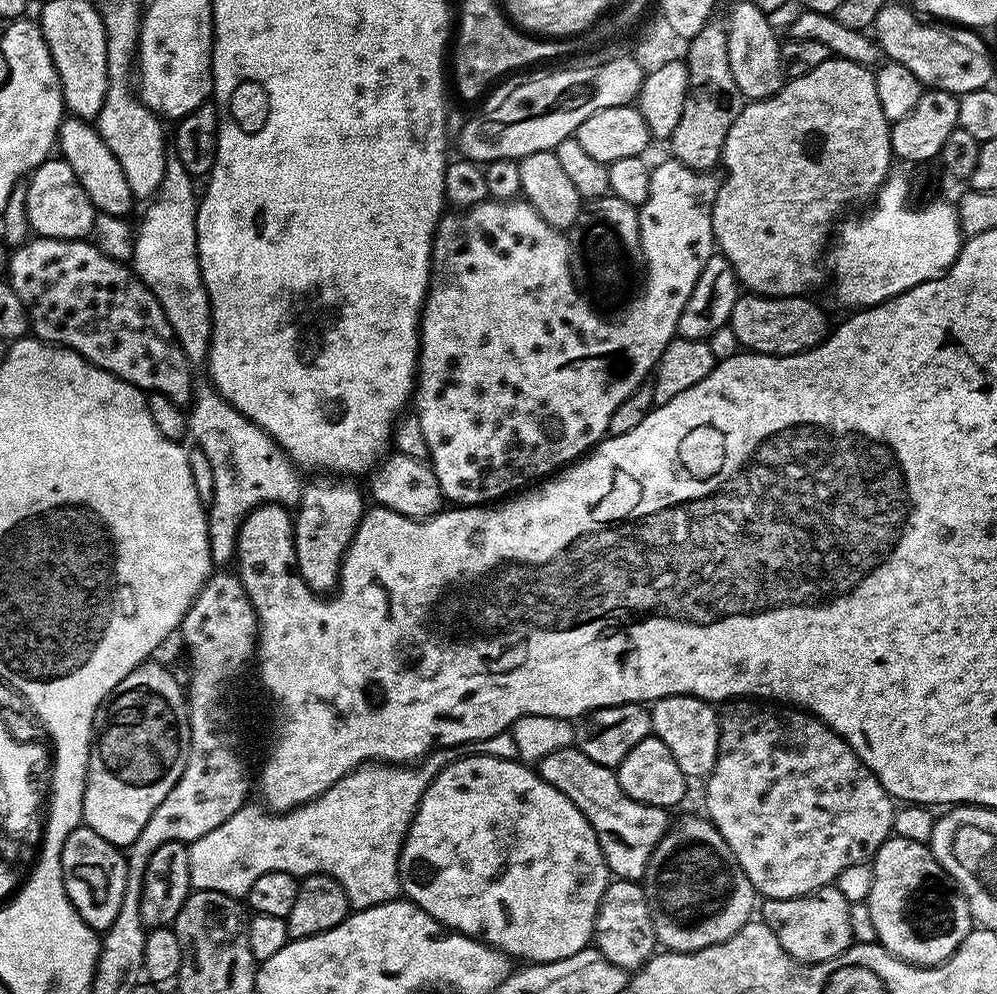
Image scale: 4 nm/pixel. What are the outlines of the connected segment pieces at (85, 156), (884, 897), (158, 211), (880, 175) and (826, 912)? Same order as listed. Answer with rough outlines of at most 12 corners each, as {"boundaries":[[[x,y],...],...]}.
{"boundaries":[[[65,119],[58,152],[97,213],[134,204],[118,158],[87,120]],[[893,835],[870,865],[878,943],[932,968],[972,931],[931,847]],[[174,158],[134,232],[130,267],[189,361],[212,307],[196,253],[198,188]],[[873,69],[745,103],[712,238],[758,296],[823,276],[893,171]],[[835,886],[765,899],[764,923],[797,964],[854,943]]]}

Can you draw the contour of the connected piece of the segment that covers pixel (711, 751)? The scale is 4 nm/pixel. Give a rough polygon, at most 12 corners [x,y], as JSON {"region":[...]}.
{"region":[[667,696],[650,708],[652,731],[678,770],[714,770],[720,717],[697,696]]}

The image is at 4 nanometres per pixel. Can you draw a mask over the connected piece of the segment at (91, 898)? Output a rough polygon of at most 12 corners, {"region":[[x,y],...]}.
{"region":[[85,824],[62,844],[63,886],[97,932],[125,896],[125,853]]}

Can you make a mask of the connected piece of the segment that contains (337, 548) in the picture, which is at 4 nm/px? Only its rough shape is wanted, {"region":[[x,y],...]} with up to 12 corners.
{"region":[[355,479],[305,483],[290,528],[300,579],[339,585],[366,503]]}

